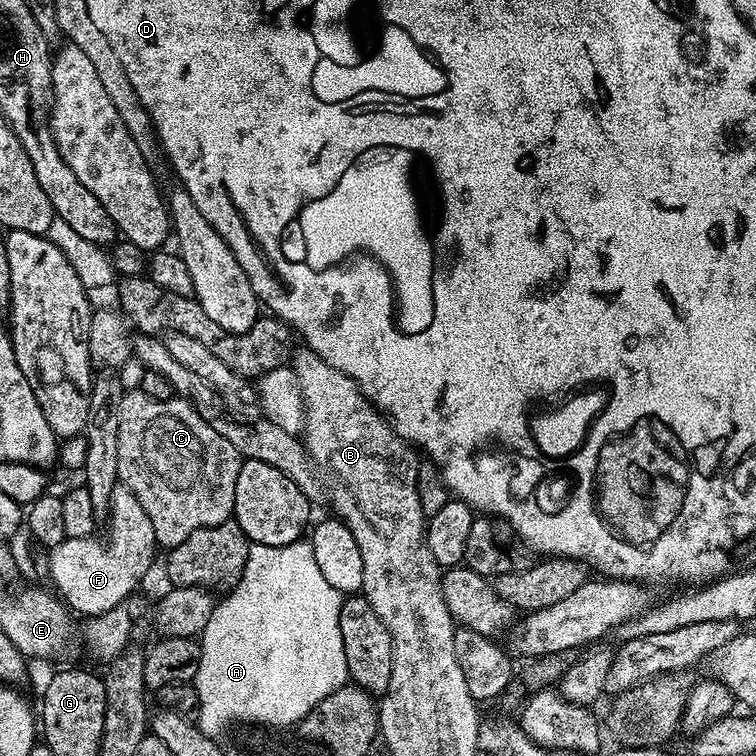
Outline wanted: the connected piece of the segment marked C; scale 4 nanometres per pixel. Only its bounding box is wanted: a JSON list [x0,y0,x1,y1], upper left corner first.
[118,390,242,549]

